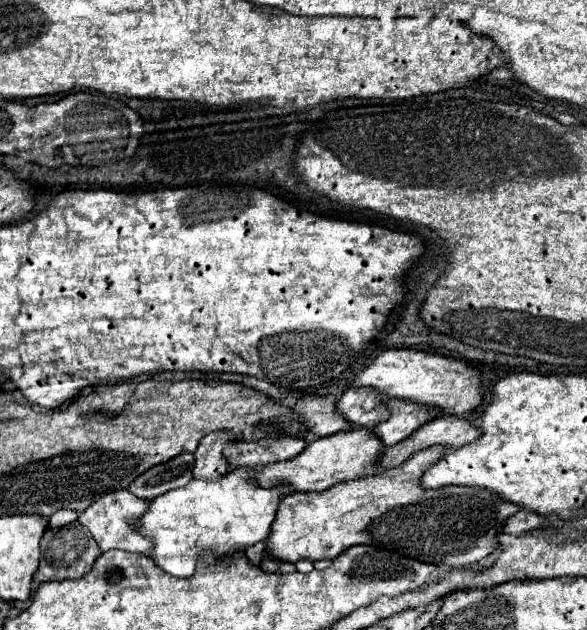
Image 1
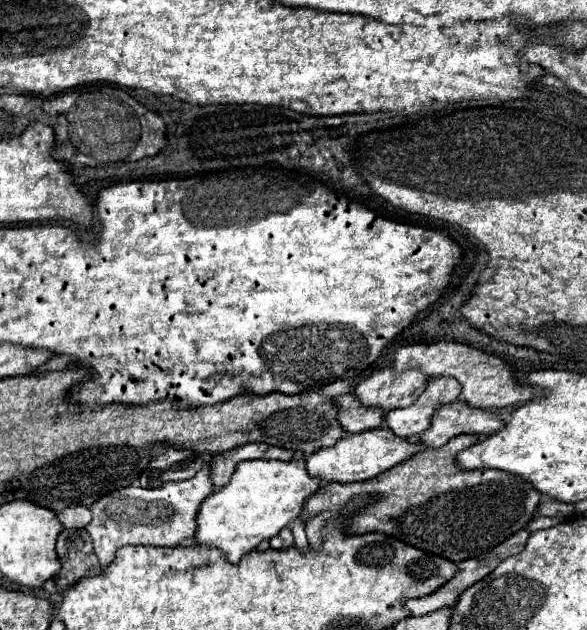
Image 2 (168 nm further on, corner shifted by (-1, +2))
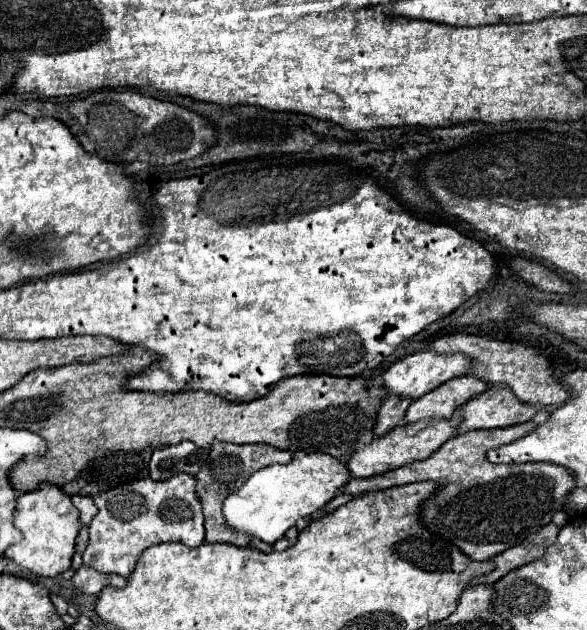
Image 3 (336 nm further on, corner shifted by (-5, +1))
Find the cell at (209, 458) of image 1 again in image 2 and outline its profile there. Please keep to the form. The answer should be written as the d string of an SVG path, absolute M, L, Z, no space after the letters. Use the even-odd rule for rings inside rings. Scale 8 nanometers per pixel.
M206 457L204 467L190 481L164 483L158 489L142 489L142 487L124 487L112 491L98 499L90 511L92 521L86 525L86 531L92 537L94 551L106 567L112 563L116 551L124 545L152 545L152 547L176 547L180 541L192 535L192 519L196 515L196 507L204 495L212 493L212 469L210 457Z

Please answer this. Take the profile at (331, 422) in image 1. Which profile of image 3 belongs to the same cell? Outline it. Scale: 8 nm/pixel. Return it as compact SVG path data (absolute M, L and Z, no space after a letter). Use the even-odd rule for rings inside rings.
M388 396L378 412L378 422L376 422L376 434L384 436L388 434L392 428L396 428L398 424L402 424L404 414L408 410L408 406L412 404L412 398L400 398L400 396Z

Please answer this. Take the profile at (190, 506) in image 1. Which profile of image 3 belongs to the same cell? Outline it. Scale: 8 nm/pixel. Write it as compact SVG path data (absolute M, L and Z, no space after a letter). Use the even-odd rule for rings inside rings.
M298 450L288 464L272 464L254 472L246 484L224 502L224 518L234 532L250 534L268 544L280 540L300 518L322 510L350 480L344 462L320 454Z

